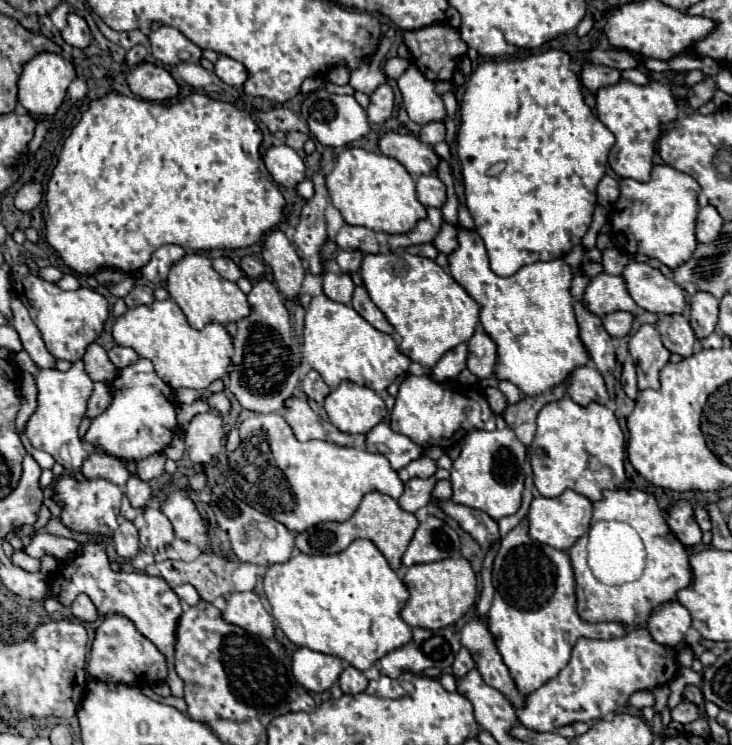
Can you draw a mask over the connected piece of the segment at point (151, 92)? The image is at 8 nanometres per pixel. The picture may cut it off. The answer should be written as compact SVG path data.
M139 63L127 75L129 89L147 101L169 101L179 95L179 87L169 71L153 63Z

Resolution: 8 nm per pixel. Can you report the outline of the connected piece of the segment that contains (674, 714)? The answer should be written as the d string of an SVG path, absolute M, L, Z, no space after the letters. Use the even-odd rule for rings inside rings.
M681 701L677 707L671 709L671 719L677 721L677 723L681 723L681 725L697 719L697 715L699 715L697 705L693 707L693 703L689 703L689 701Z

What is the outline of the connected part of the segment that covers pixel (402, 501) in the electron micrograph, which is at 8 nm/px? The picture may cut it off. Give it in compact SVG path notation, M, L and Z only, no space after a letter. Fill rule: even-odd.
M437 477L409 479L405 483L403 495L399 497L399 505L409 513L417 513L417 509L425 507L431 501L431 491L433 491L435 483L437 483Z

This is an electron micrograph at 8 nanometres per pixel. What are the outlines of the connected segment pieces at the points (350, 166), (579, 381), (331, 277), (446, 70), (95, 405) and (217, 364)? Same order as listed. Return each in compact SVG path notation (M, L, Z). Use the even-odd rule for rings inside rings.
M355 147L341 151L335 169L327 175L327 189L331 203L339 209L345 223L383 231L387 235L407 233L427 215L427 209L417 199L413 177L397 159L381 153L369 153Z
M579 367L573 371L573 381L569 385L569 395L575 403L579 405L589 405L589 403L599 403L607 405L611 401L611 395L607 391L603 375L599 375L597 369L593 367Z
M333 271L323 273L323 293L329 299L349 305L351 297L353 297L353 289L355 289L355 285L347 273L339 273L339 275Z
M445 21L415 31L403 31L403 41L415 65L431 81L451 81L459 57L467 53L467 45L461 41L459 31L445 25Z
M95 383L95 389L93 389L93 395L89 399L89 405L87 405L87 415L93 419L97 417L99 413L103 413L107 409L107 405L111 403L111 391L105 383Z
M173 299L127 309L113 325L113 339L117 345L131 347L139 357L149 359L157 375L173 389L207 389L213 381L223 379L231 367L233 339L227 329L221 323L209 323L203 331L193 329Z

